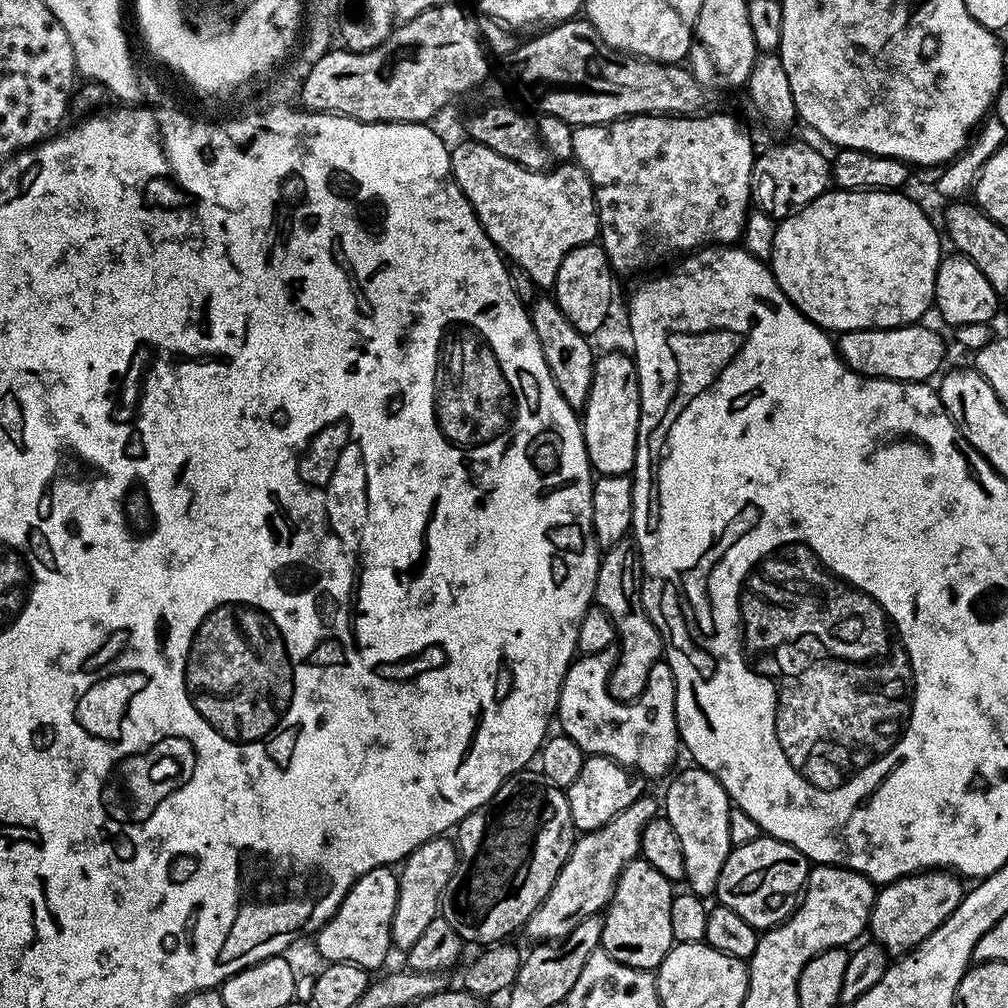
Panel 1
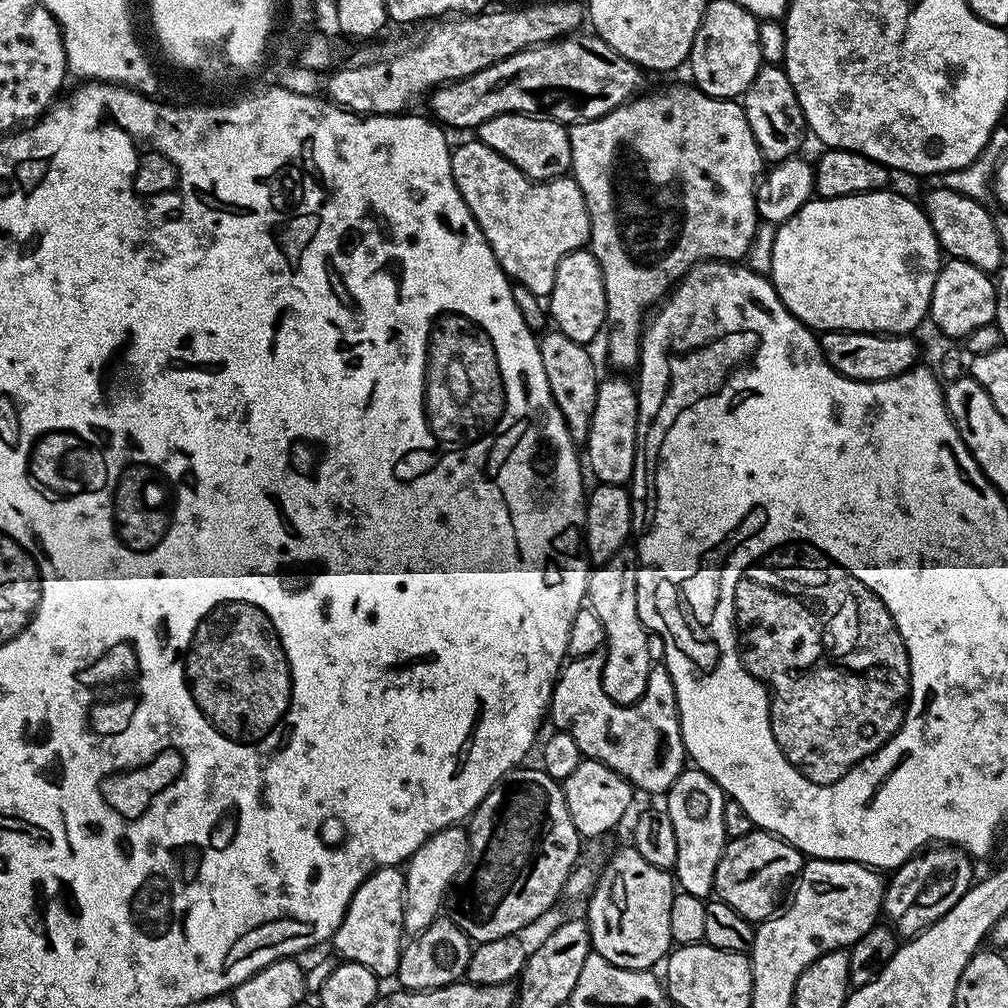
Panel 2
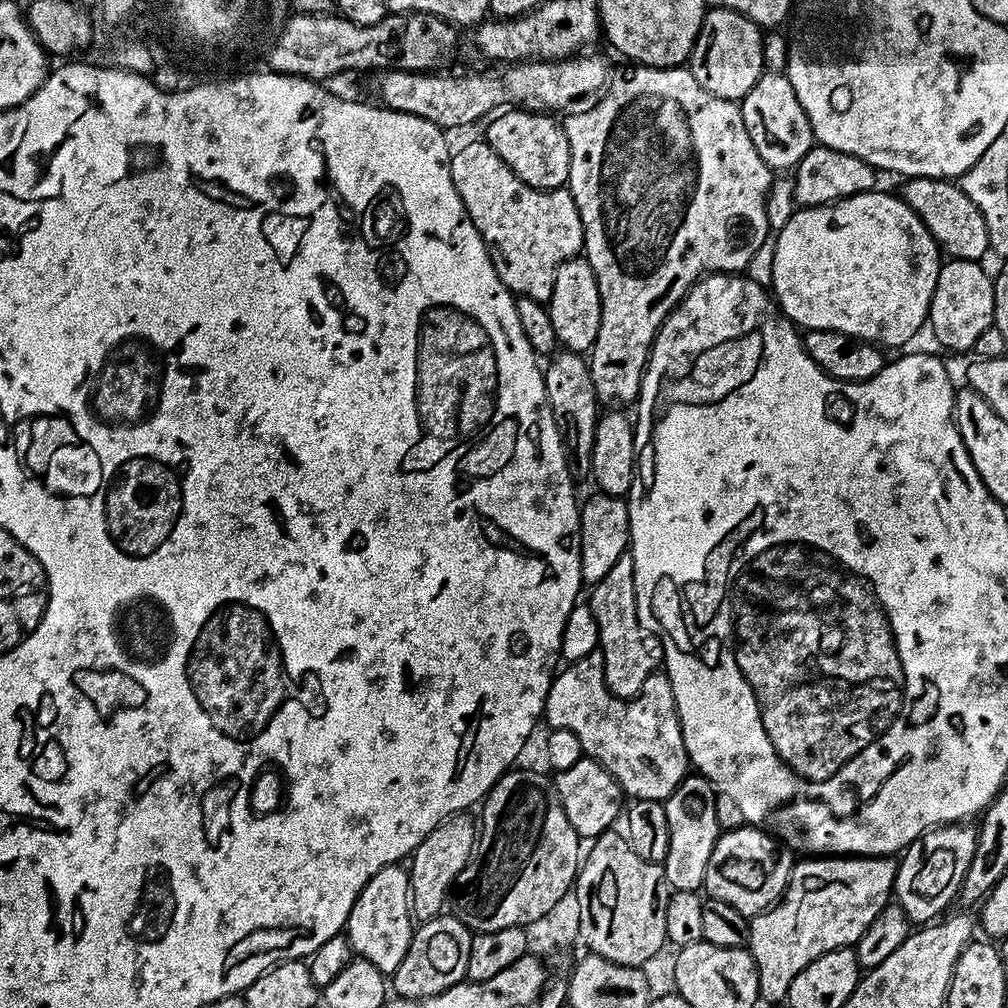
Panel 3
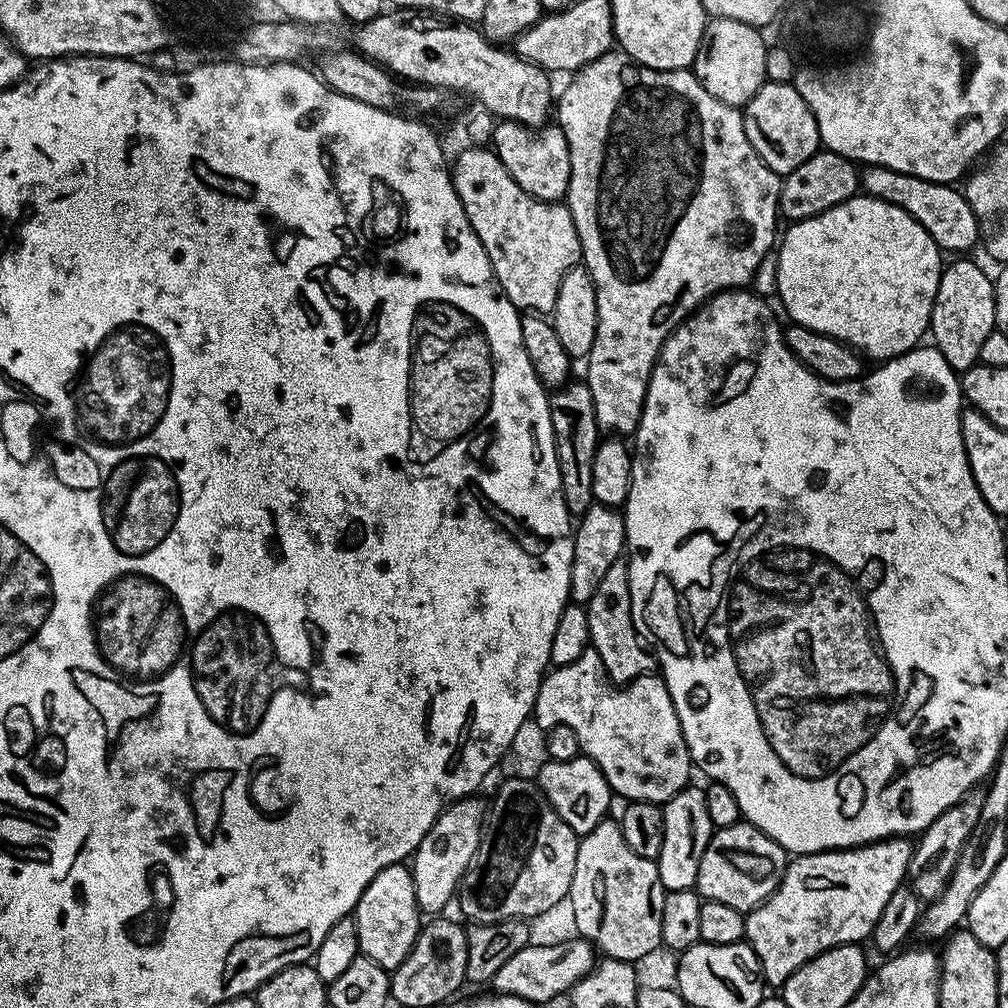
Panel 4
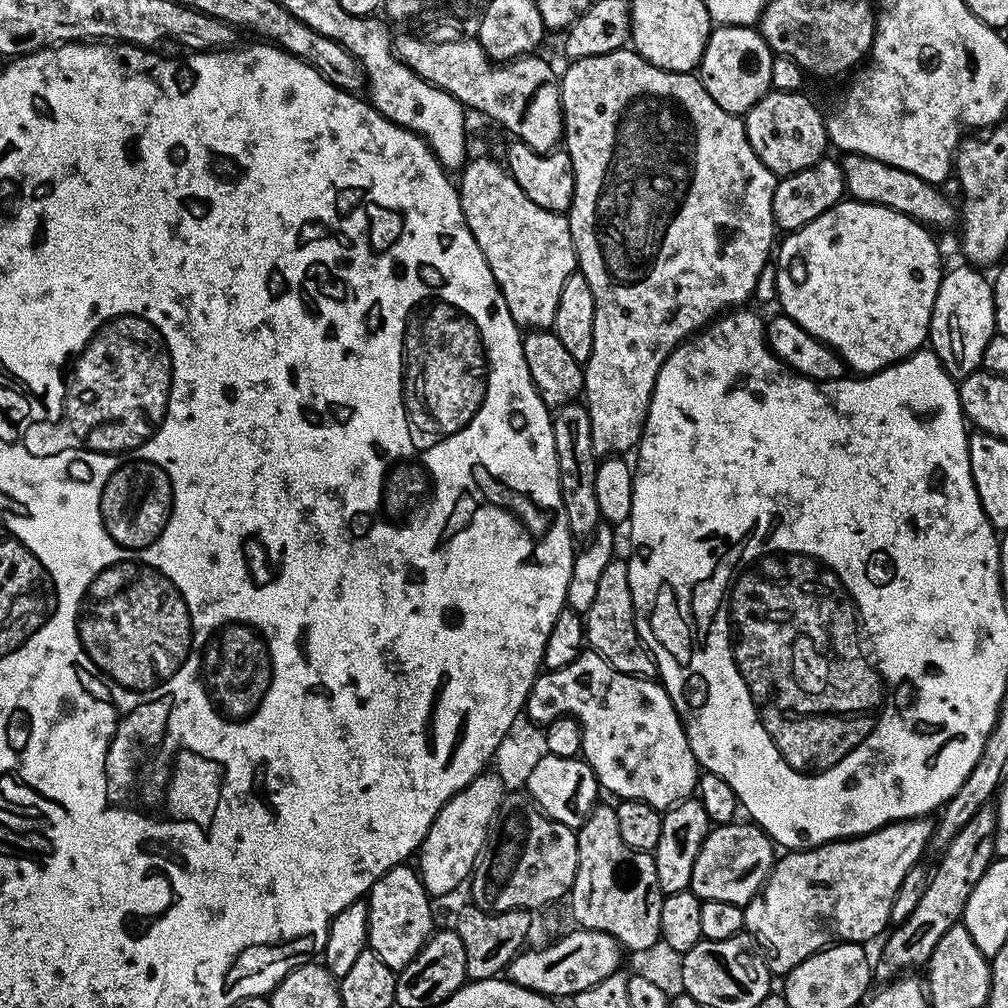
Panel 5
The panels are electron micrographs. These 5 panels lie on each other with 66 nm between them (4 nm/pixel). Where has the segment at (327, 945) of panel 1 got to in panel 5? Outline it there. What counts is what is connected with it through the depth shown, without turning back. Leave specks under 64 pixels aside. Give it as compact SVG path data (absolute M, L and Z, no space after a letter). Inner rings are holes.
M397 866L381 876L372 885L366 896L368 905L368 942L367 947L386 966L401 970L419 954L434 932L432 926L433 901L420 880L419 871L415 867Z

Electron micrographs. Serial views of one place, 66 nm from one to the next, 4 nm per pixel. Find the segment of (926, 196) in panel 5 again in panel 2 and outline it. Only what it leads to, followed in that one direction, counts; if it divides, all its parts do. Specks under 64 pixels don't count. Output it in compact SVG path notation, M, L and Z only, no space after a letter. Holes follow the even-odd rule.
M947 186L934 189L922 200L922 207L928 214L932 229L936 231L936 241L941 249L949 257L965 260L992 274L1005 263L1006 250L998 238L996 219L993 213L990 214L983 208L984 206L981 201L950 190Z

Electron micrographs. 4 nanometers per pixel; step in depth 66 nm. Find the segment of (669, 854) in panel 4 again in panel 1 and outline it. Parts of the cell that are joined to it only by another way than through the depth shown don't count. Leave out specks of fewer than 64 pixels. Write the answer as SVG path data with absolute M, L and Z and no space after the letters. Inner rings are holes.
M699 766L691 767L685 772L677 771L667 781L669 784L664 792L664 800L662 796L662 812L668 817L670 826L674 826L678 842L682 842L684 880L687 887L697 896L708 898L715 893L718 878L722 874L722 866L726 862L728 853L733 849L730 842L728 813L730 801L728 793L707 770Z

